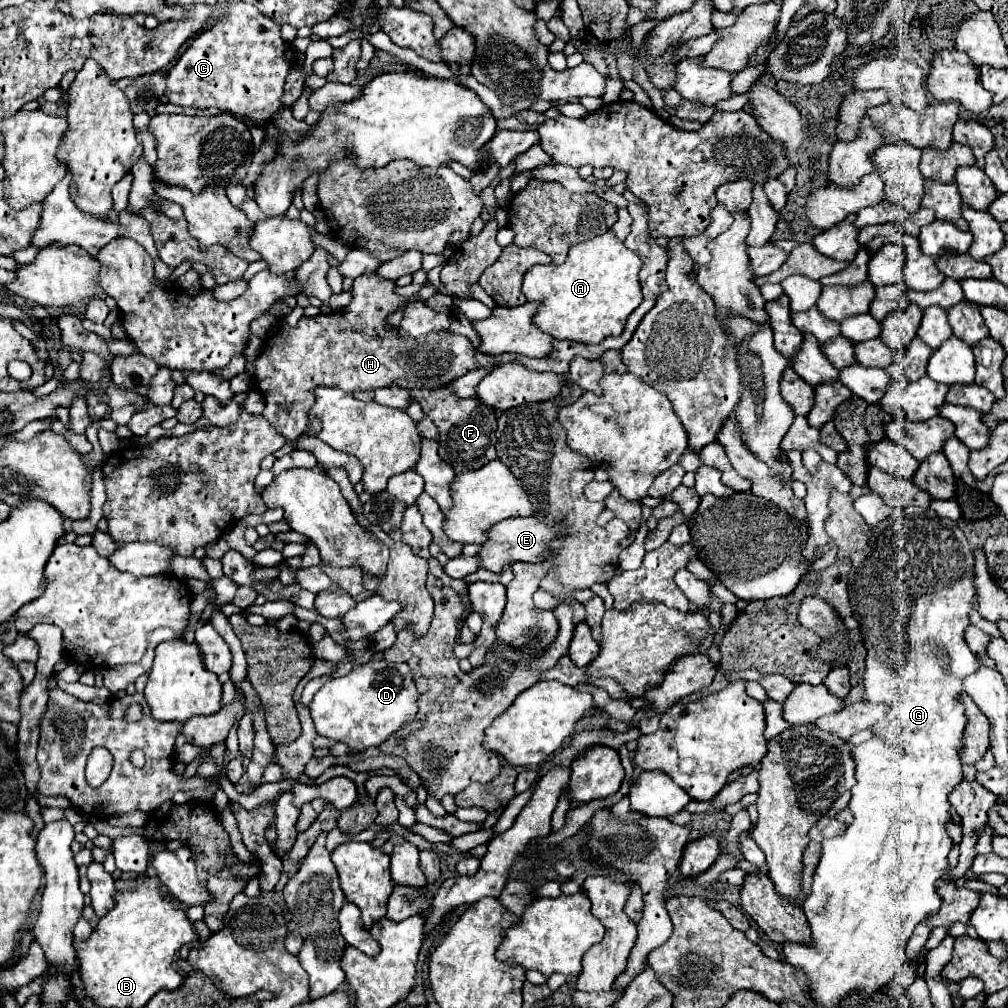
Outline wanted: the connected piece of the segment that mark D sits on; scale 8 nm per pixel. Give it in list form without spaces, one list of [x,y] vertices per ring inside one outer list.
[[[381,659],[381,661],[375,661],[375,663],[353,667],[353,671],[347,673],[345,677],[329,679],[315,693],[309,709],[311,709],[311,717],[313,717],[313,723],[315,723],[315,729],[317,729],[319,735],[335,739],[335,741],[343,741],[343,743],[349,745],[349,749],[365,751],[367,747],[381,745],[389,735],[397,733],[403,725],[417,719],[419,695],[421,693],[415,687],[409,665],[405,665],[405,663],[387,663],[385,659]]]

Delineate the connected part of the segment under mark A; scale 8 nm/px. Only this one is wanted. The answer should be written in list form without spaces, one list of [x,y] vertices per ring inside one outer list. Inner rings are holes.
[[[611,231],[571,245],[563,265],[535,265],[525,273],[523,295],[527,301],[541,301],[533,323],[555,339],[579,343],[599,343],[609,335],[621,335],[627,317],[643,301],[639,283],[641,267],[641,257],[627,249]]]

